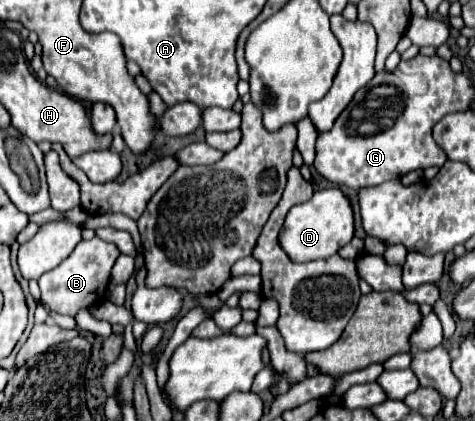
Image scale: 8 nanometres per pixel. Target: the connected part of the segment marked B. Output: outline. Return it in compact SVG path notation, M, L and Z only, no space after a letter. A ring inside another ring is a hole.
M93 237L91 241L81 241L75 251L53 271L39 277L41 287L41 299L57 313L61 315L75 315L79 309L87 309L95 301L99 301L99 291L103 289L103 297L109 285L111 267L115 259L119 257L119 249L113 243L105 243L99 237Z

